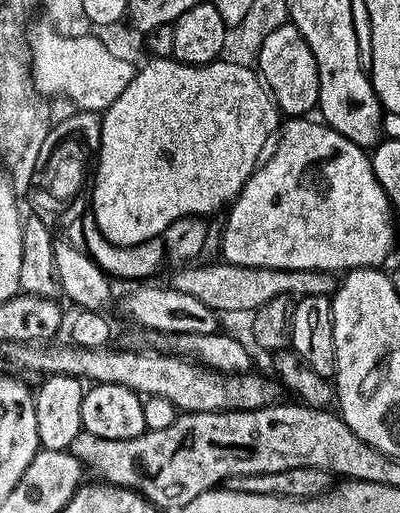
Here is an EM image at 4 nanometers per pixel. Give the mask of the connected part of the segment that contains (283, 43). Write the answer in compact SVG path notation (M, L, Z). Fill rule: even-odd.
M285 23L265 37L261 44L257 70L274 103L284 115L291 118L304 117L309 114L309 110L316 109L319 90L318 67L315 66L311 48L293 24Z

